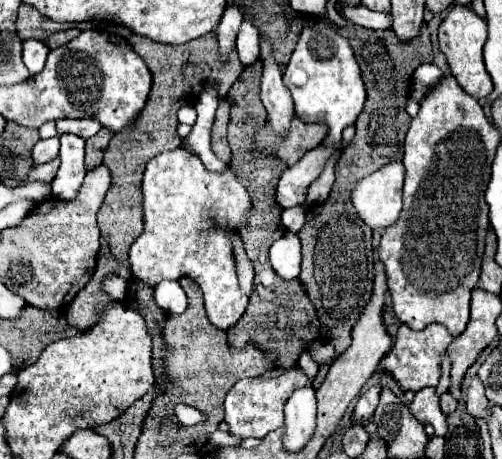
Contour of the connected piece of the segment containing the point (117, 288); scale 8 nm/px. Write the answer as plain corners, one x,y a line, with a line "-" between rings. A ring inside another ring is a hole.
108,277
104,281
104,291
110,295
110,297
116,297
116,299
122,299
126,295
126,281
120,279
120,277

